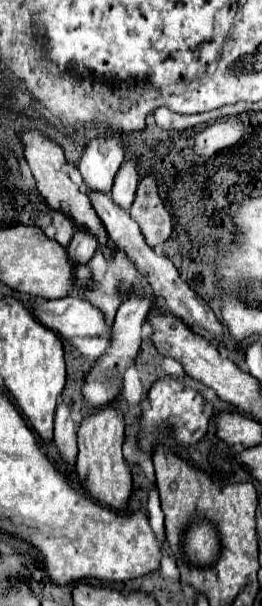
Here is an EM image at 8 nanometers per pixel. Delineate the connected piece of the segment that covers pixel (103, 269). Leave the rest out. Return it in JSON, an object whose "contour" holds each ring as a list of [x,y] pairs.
{"contour":[[[108,239],[106,249],[112,251],[112,257],[106,257],[102,249],[98,249],[88,263],[94,277],[94,289],[86,291],[82,297],[92,305],[98,305],[108,321],[114,321],[118,307],[138,277],[138,267],[134,267],[134,261],[130,263],[126,251],[118,249],[114,241]]]}

